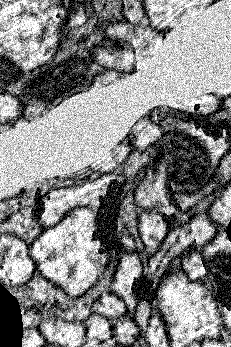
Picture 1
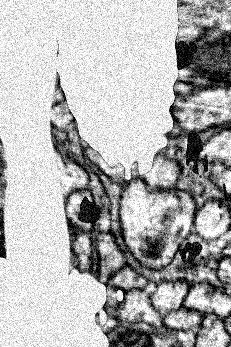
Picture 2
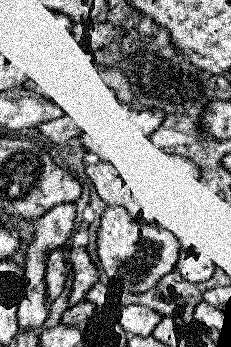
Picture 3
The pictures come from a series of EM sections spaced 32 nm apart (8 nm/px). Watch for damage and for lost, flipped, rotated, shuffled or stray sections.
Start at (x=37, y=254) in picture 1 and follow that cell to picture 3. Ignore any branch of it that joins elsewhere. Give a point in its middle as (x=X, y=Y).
(x=131, y=252)

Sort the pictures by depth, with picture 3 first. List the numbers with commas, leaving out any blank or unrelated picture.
3, 2, 1

